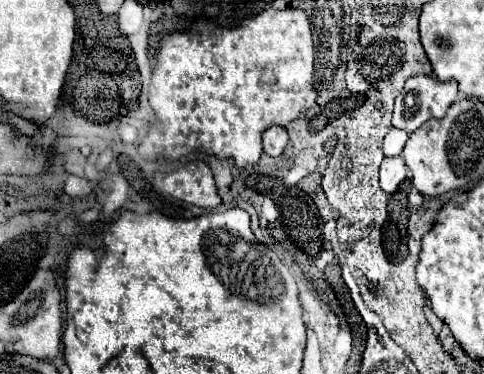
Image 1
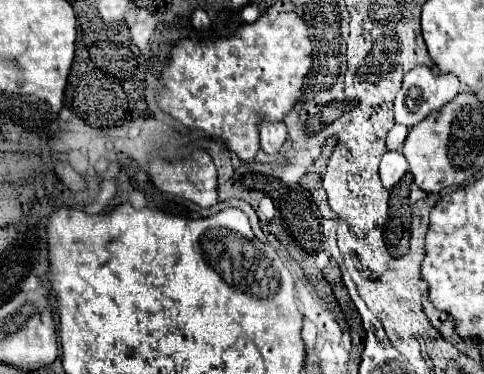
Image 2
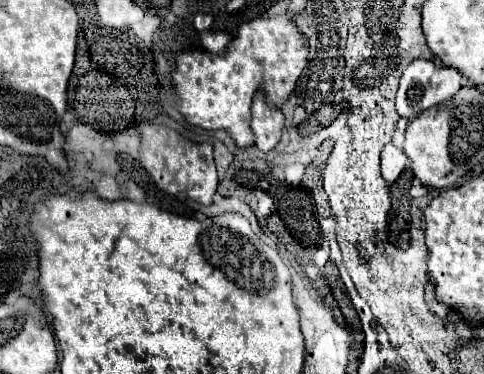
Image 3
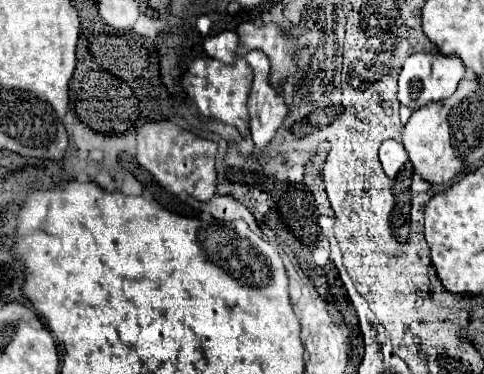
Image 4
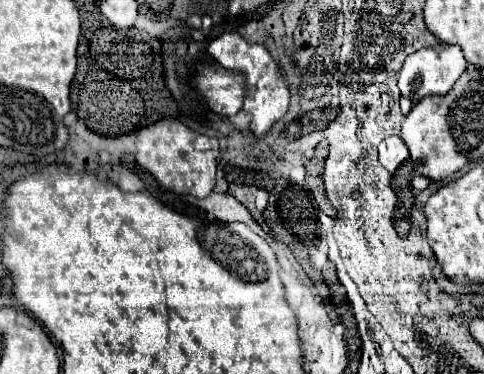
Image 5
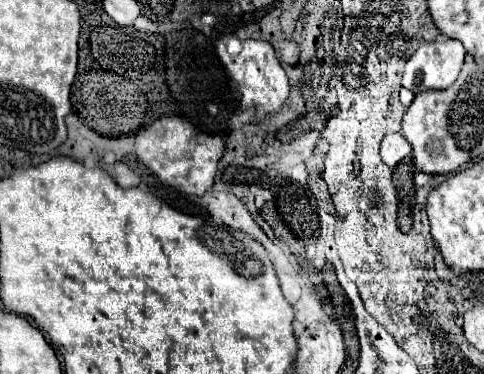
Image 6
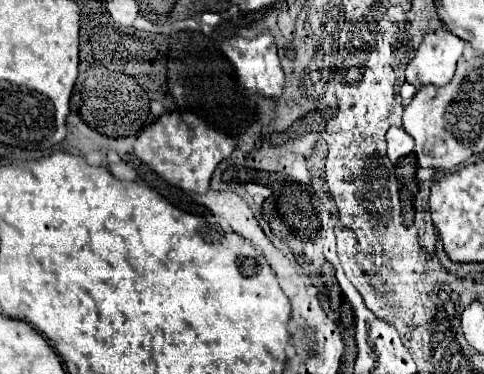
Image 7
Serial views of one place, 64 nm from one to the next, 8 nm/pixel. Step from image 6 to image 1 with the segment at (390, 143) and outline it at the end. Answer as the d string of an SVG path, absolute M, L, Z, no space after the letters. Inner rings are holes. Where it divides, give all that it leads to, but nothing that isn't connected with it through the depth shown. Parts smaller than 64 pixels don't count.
M386 156L380 166L380 186L386 194L392 194L406 178L406 164L400 156Z

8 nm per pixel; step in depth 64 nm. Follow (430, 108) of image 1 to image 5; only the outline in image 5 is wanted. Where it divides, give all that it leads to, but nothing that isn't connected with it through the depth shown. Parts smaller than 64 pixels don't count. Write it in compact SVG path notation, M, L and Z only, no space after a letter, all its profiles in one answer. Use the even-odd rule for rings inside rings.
M438 44L434 48L422 48L406 58L398 78L398 88L412 102L418 102L420 98L430 94L448 94L464 70L466 70L466 60L464 60L464 54L460 52L460 46Z

